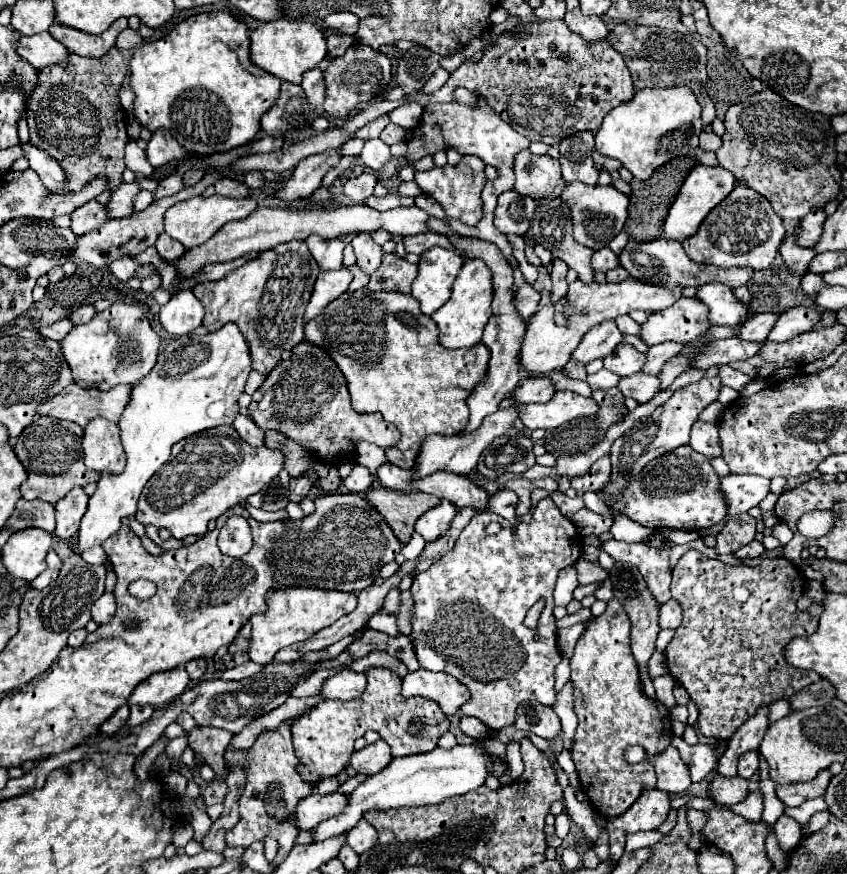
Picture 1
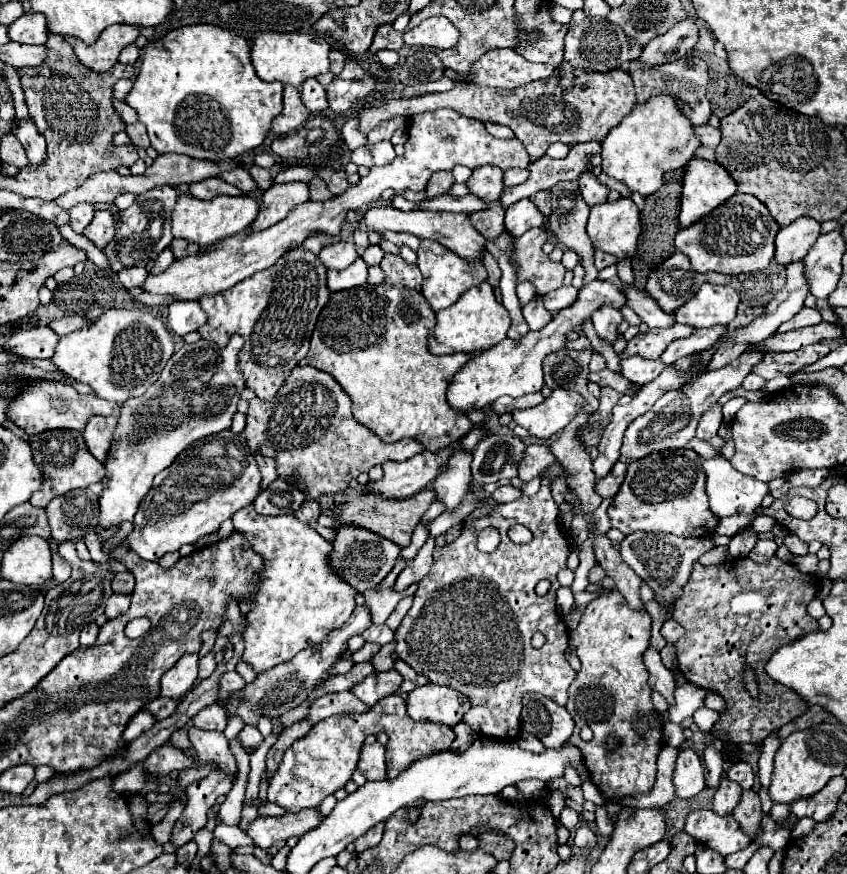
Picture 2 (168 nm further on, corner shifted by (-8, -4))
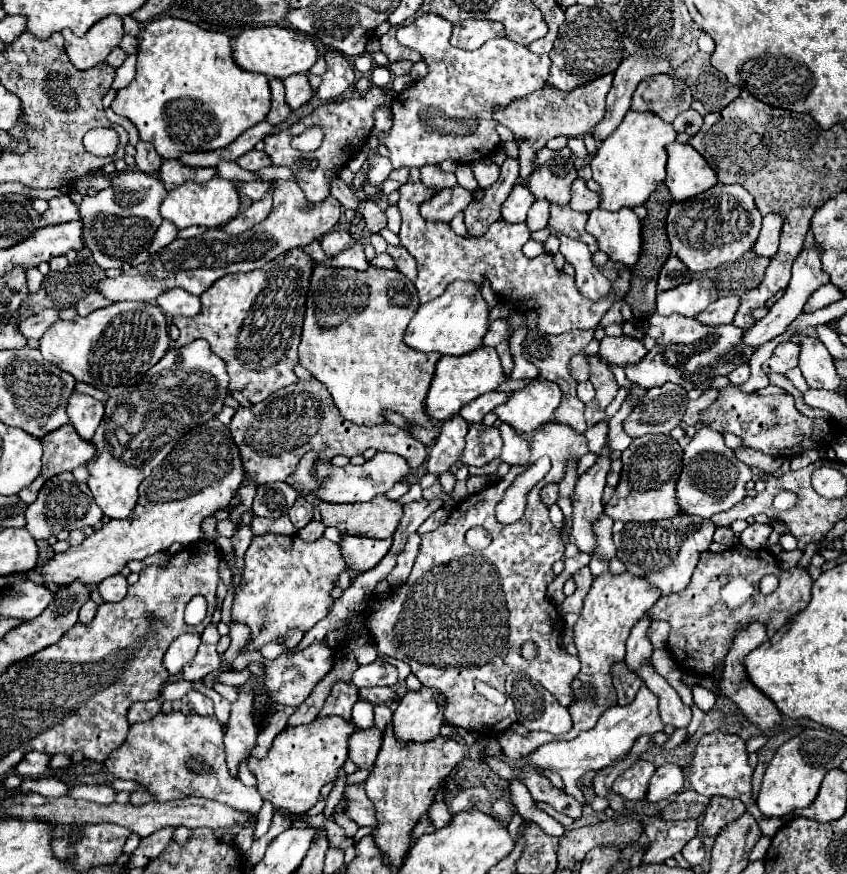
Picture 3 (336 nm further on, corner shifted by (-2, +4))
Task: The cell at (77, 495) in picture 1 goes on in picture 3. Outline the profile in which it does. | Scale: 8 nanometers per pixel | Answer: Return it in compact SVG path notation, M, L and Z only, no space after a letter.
M61 473L55 475L53 479L49 479L41 491L35 503L31 503L25 511L25 519L27 519L27 531L37 539L49 539L51 535L57 535L61 529L79 529L79 527L87 527L87 525L97 525L101 521L103 513L99 509L99 505L95 505L95 499L91 495L91 489L87 487L87 483L79 483L73 473Z

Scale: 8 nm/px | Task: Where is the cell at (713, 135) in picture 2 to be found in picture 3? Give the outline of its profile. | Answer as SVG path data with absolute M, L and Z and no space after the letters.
M689 109L689 111L685 111L685 113L681 113L675 121L673 121L673 127L679 131L679 133L687 133L687 135L697 135L699 131L701 131L701 127L703 127L703 117L697 113L697 111L693 111L693 109Z

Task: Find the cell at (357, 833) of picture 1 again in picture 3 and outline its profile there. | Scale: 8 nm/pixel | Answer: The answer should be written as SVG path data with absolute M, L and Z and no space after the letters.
M351 785L345 787L347 799L351 799L351 807L347 809L347 815L359 825L359 827L371 827L375 829L377 825L377 817L375 817L375 807L369 801L369 797L365 795L363 785Z

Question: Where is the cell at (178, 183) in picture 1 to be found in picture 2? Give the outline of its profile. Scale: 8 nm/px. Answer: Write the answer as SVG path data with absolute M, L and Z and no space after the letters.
M155 187L145 195L137 195L135 203L129 209L117 211L117 235L111 239L103 253L107 255L109 269L119 273L123 267L145 267L147 261L153 261L171 241L171 209L177 201L177 191L173 187Z

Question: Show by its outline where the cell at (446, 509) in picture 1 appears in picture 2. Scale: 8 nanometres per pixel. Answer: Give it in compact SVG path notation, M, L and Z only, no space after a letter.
M455 451L449 457L449 463L445 463L443 473L437 475L437 479L433 481L433 489L435 489L437 497L441 497L441 501L445 503L445 507L449 511L457 509L457 505L461 503L465 491L469 489L471 459L473 459L471 453Z

